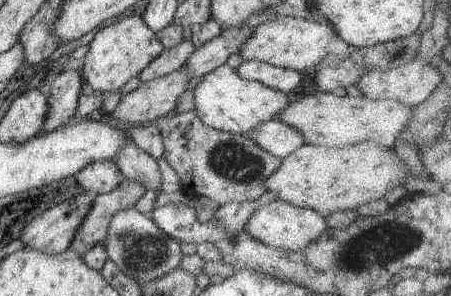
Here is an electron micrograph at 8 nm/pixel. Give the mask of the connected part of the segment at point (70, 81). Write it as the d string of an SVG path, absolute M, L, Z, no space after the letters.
M81 70L61 71L48 87L49 113L43 123L42 133L55 131L68 125L77 110L78 100L84 85Z

